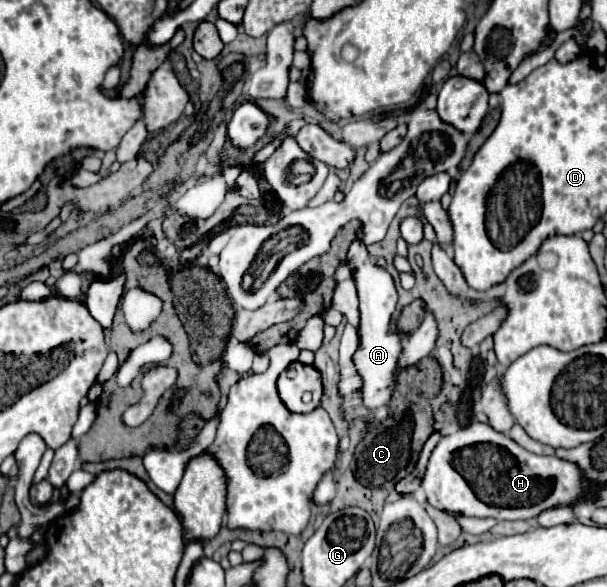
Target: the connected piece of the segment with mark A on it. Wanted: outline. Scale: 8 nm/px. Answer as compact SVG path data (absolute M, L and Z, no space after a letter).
M355 239L349 245L347 251L347 267L351 269L351 277L357 287L357 297L359 297L359 345L357 351L353 353L353 365L357 375L361 377L361 401L363 407L369 411L375 411L379 407L389 405L393 391L397 387L397 373L399 373L399 357L403 351L403 341L411 333L403 331L391 331L391 317L397 307L397 289L391 273L385 267L379 267L365 243L361 239Z

